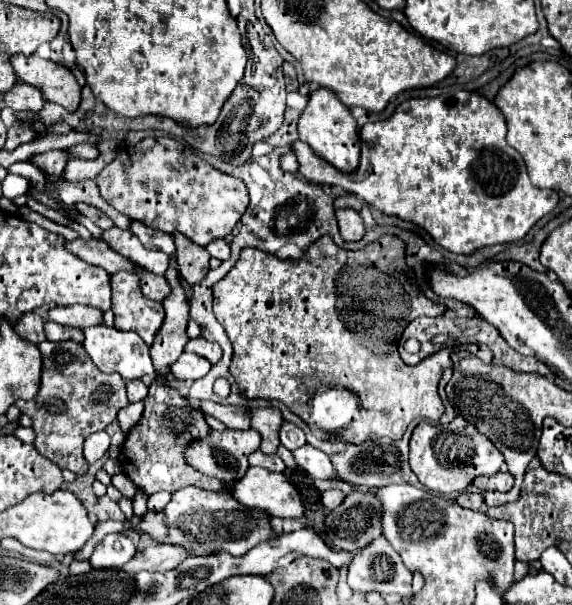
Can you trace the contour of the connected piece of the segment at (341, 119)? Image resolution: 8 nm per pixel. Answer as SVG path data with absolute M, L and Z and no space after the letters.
M318 88L310 94L308 106L300 114L298 120L298 134L300 140L306 142L316 156L324 158L328 164L336 166L336 170L344 174L352 174L360 162L360 138L358 138L358 126L350 110L336 98L336 94L328 88Z

